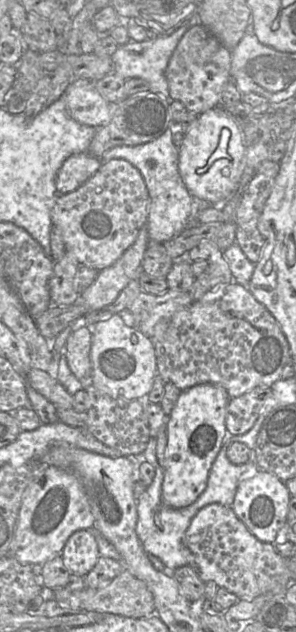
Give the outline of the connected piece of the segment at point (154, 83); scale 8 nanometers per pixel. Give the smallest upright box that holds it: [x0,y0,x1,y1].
[111,16,200,98]

